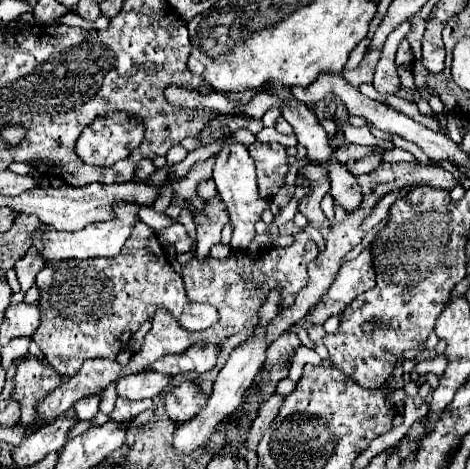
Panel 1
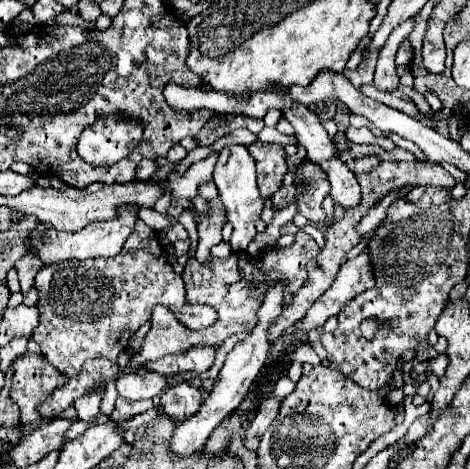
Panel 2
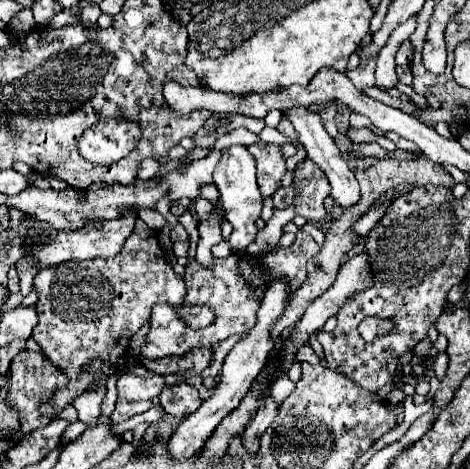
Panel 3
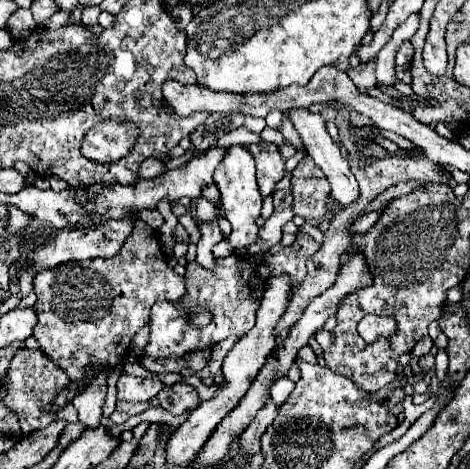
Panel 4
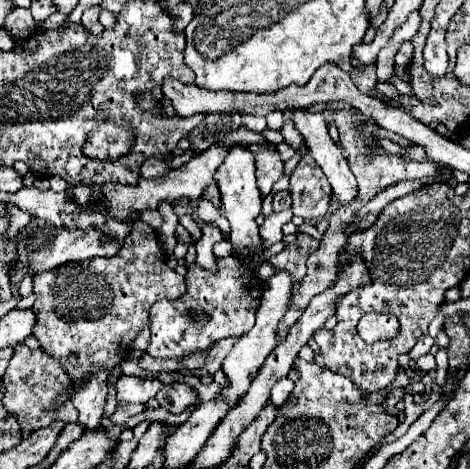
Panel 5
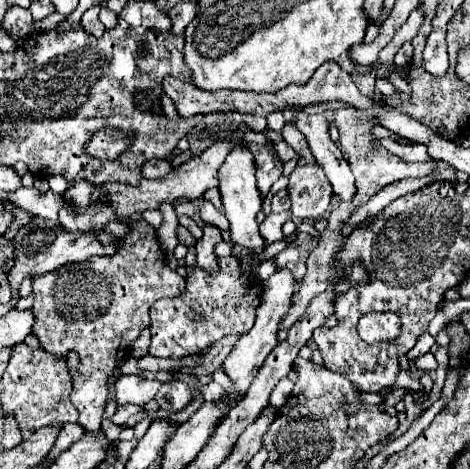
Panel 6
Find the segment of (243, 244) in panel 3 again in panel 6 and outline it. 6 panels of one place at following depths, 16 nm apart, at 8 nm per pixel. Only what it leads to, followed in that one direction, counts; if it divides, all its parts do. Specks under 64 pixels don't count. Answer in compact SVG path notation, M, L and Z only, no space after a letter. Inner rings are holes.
M234 148L224 164L220 166L218 174L218 188L222 194L222 204L224 204L224 214L230 222L230 238L232 244L246 248L250 254L260 256L264 252L264 238L258 232L258 222L256 216L262 208L263 200L260 198L260 192L256 188L256 178L254 178L254 160L252 160L252 152L246 148Z

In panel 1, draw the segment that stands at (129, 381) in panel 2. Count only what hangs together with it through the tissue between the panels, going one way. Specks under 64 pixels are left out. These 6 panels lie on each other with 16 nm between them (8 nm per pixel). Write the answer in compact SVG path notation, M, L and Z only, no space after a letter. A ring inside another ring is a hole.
M146 370L142 374L134 374L118 380L116 388L118 388L118 396L122 398L144 400L144 398L154 398L162 394L168 382L170 382L170 376L158 374L154 370Z

